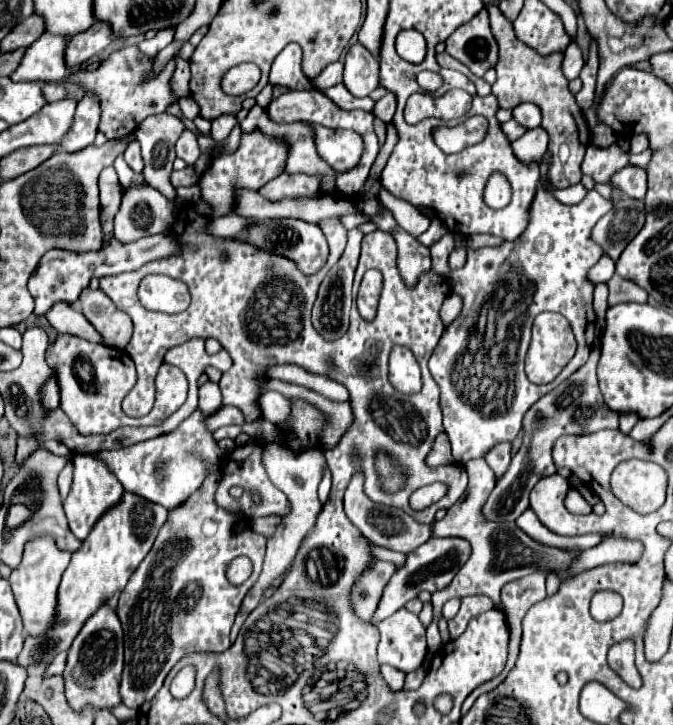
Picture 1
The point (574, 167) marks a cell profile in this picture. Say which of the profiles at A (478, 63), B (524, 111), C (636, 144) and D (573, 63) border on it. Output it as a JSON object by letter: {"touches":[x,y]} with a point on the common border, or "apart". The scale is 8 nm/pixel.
{"A":{"touches":[493,35]},"B":{"touches":[534,104]},"C":"apart","D":{"touches":[562,69]}}

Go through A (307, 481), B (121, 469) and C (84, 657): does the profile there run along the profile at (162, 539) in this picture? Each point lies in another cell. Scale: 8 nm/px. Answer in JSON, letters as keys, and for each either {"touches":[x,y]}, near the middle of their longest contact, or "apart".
{"A":{"touches":[248,591]},"B":{"touches":[189,494]},"C":{"touches":[123,653]}}

